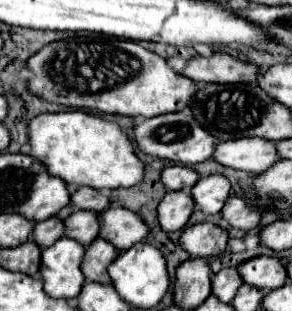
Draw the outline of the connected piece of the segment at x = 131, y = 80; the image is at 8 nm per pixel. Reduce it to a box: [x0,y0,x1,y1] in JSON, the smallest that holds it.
[27,36,199,118]

